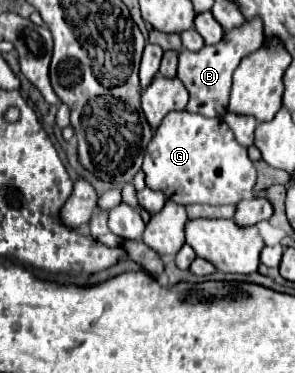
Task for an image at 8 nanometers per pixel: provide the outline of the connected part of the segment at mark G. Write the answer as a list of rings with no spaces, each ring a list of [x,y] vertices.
[[[170,111],[162,119],[162,123],[154,131],[154,137],[146,147],[142,171],[146,173],[146,187],[160,189],[166,195],[166,199],[172,199],[180,205],[190,205],[190,203],[236,205],[240,199],[244,199],[252,191],[256,183],[256,169],[248,159],[246,147],[242,147],[234,139],[230,127],[222,119],[216,119],[216,117],[210,119],[190,111]]]

